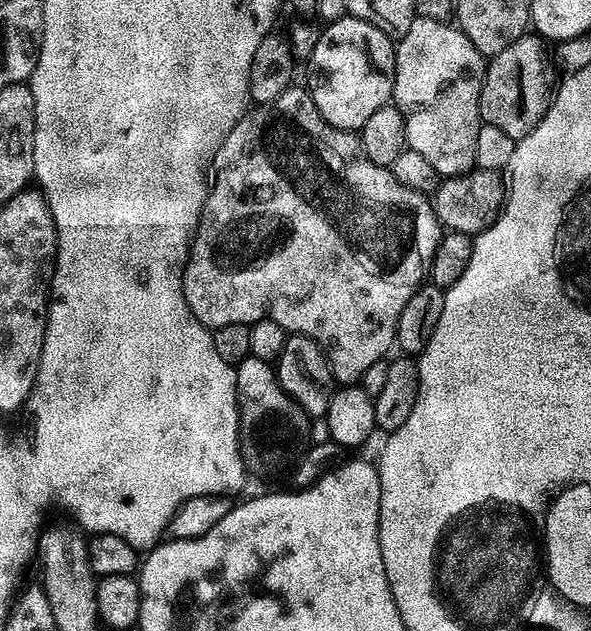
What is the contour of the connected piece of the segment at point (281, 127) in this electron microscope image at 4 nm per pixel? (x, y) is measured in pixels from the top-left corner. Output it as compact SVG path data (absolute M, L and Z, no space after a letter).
M290 86L270 104L246 111L241 121L231 130L231 134L227 134L223 146L219 146L212 162L215 175L205 193L205 205L181 270L181 289L191 314L210 330L228 324L251 325L257 320L266 319L279 322L286 333L311 338L325 353L325 361L333 372L334 381L338 385L349 386L360 381L367 366L382 363L389 347L394 347L399 314L403 314L407 298L411 298L411 294L415 294L415 290L421 287L430 271L432 258L443 237L443 225L434 214L430 197L426 193L407 190L407 186L396 180L386 165L371 162L361 148L360 135L331 126L319 114L311 94L304 87L297 87Z

